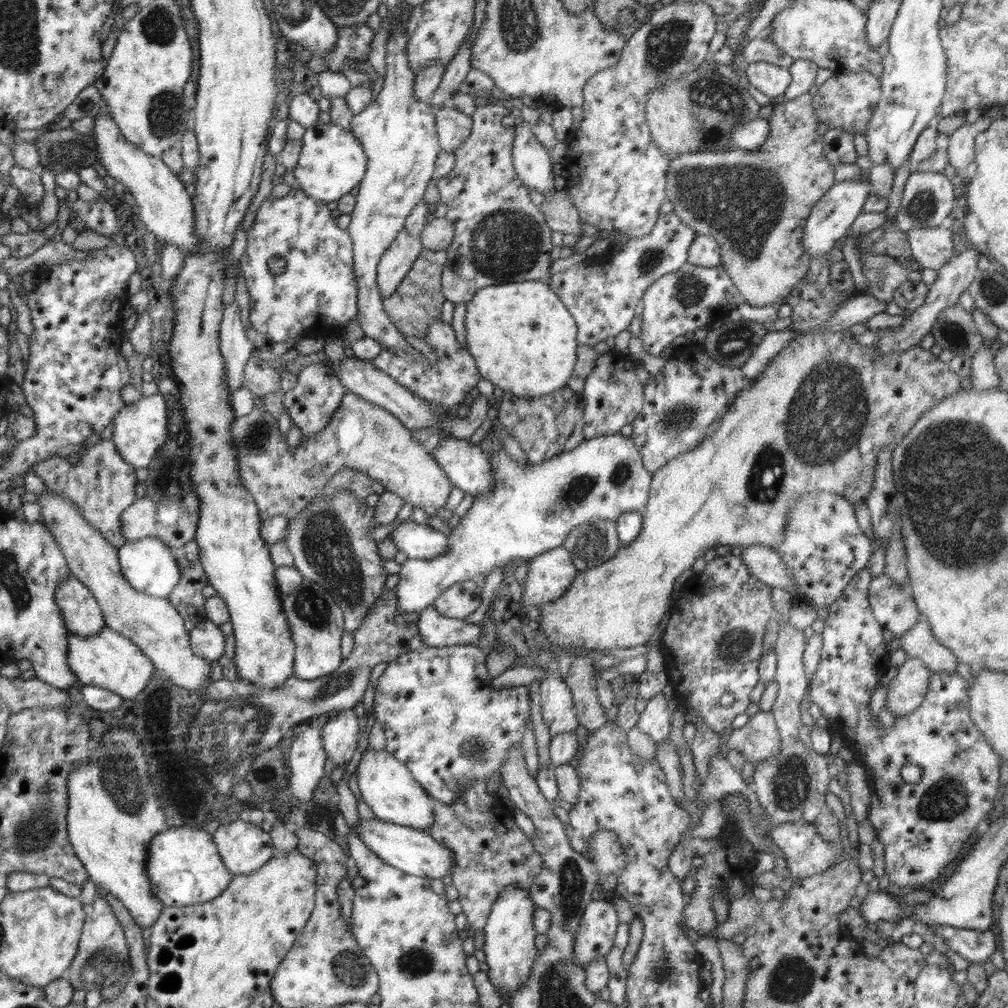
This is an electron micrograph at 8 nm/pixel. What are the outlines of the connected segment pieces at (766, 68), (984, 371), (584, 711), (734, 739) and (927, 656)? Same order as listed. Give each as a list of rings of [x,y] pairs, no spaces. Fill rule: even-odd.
[[[754,62],[747,65],[743,79],[770,99],[785,94],[791,84],[791,75],[787,67],[774,66],[766,62]]]
[[[993,345],[982,346],[978,354],[971,356],[971,360],[971,373],[969,376],[972,386],[981,391],[999,389],[1000,377],[993,361]]]
[[[579,654],[581,661],[571,664],[565,682],[570,688],[580,726],[584,726],[588,732],[594,732],[604,726],[607,720],[604,708],[598,701],[596,669],[591,662],[594,654]]]
[[[760,710],[742,728],[729,731],[726,744],[753,765],[776,756],[781,738],[771,711]]]
[[[922,615],[912,630],[899,636],[901,645],[907,652],[907,658],[919,658],[933,673],[938,671],[956,671],[960,661],[956,655],[938,642],[932,634],[930,624]]]

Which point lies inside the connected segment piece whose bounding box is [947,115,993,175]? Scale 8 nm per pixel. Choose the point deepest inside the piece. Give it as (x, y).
(961, 151)

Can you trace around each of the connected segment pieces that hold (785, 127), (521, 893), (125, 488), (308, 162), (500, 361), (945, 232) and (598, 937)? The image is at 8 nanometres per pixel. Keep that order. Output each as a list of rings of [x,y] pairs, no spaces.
[[[802,94],[797,98],[784,102],[784,104],[774,105],[774,112],[767,121],[770,123],[770,134],[764,146],[758,150],[740,150],[733,145],[730,150],[724,150],[723,153],[698,152],[684,153],[676,158],[669,160],[669,167],[666,173],[666,201],[671,202],[674,206],[673,212],[680,218],[684,224],[693,228],[698,235],[706,235],[716,239],[721,250],[721,265],[726,269],[729,279],[735,284],[740,291],[746,303],[753,307],[765,307],[779,302],[784,304],[790,291],[807,275],[808,269],[813,262],[802,244],[804,238],[804,225],[812,208],[818,203],[818,200],[824,196],[824,193],[835,183],[834,165],[822,152],[823,136],[818,134],[819,120],[812,110],[812,96]]]
[[[507,886],[494,901],[488,920],[484,925],[484,946],[488,965],[487,975],[490,982],[502,994],[514,996],[518,989],[530,978],[532,965],[537,955],[534,939],[538,935],[533,925],[535,903],[530,898],[529,890],[523,886]]]
[[[100,439],[96,444],[86,445],[79,464],[70,464],[64,457],[56,456],[35,464],[31,469],[48,489],[56,492],[59,497],[72,501],[90,526],[93,526],[110,546],[120,550],[120,547],[128,542],[121,529],[120,515],[136,500],[135,467],[122,458],[112,439]]]
[[[316,123],[307,128],[301,139],[301,153],[293,170],[300,188],[312,199],[330,203],[338,201],[352,188],[358,186],[366,172],[368,157],[362,143],[344,128],[326,123]]]
[[[529,280],[518,283],[480,287],[480,290],[476,291],[472,300],[465,305],[466,348],[469,354],[472,355],[472,358],[476,361],[478,372],[481,374],[482,378],[490,380],[495,387],[501,388],[504,392],[511,392],[519,397],[542,397],[567,386],[567,382],[573,376],[573,368],[577,361],[576,350],[579,346],[576,340],[577,326],[572,315],[568,312],[566,306],[564,306],[564,303],[546,282]]]
[[[944,227],[911,228],[905,235],[913,258],[922,268],[938,270],[954,256],[952,231]]]
[[[591,900],[585,908],[579,929],[574,937],[574,958],[577,964],[585,967],[597,960],[600,956],[606,956],[612,948],[617,933],[618,914],[616,913],[613,902],[603,900]]]

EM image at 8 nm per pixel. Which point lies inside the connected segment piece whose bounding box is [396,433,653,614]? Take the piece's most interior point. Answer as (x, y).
(532, 509)

